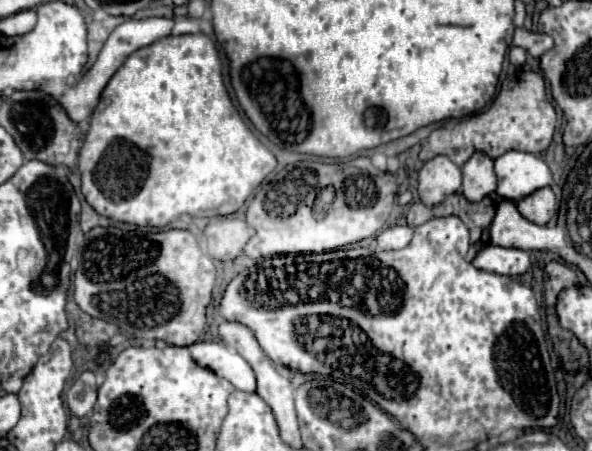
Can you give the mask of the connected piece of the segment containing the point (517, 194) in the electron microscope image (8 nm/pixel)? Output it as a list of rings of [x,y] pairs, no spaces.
[[[510,150],[494,160],[494,168],[498,176],[496,194],[512,202],[518,202],[534,190],[552,184],[548,164],[528,152]]]

